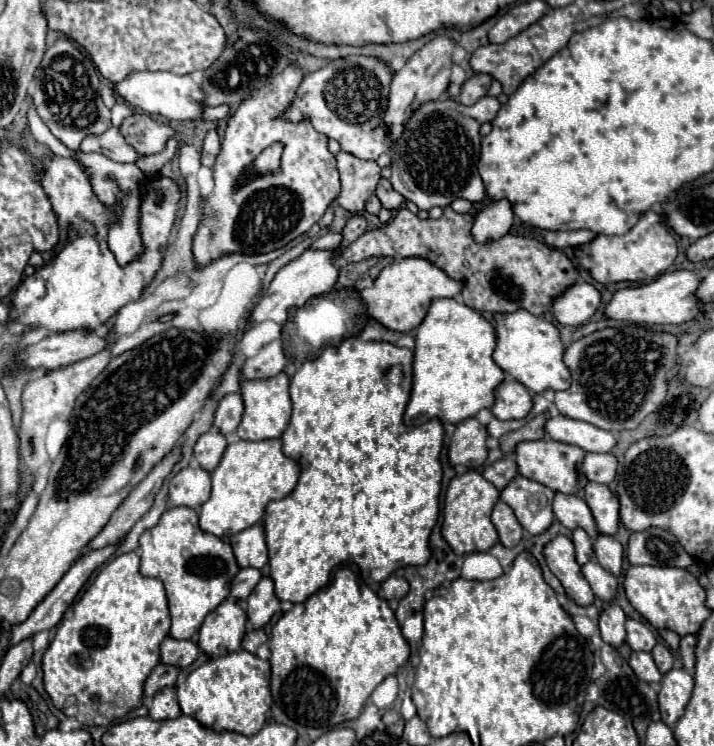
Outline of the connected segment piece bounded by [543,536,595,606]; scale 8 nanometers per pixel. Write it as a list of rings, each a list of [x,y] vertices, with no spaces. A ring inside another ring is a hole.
[[[557,536],[545,546],[543,554],[545,554],[549,570],[561,580],[567,596],[577,606],[591,606],[595,602],[595,594],[589,588],[581,572],[581,566],[575,560],[573,542],[567,536]]]

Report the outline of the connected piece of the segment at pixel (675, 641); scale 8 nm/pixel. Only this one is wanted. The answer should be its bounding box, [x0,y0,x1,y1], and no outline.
[659,630,679,658]

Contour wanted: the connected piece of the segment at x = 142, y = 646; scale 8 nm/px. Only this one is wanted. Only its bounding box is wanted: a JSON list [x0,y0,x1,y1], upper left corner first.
[43,552,171,726]

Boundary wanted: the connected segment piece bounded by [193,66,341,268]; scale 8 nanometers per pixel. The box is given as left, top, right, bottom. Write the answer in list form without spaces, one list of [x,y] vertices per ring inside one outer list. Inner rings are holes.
[[[287,66],[281,74],[265,82],[263,94],[251,92],[229,116],[213,166],[215,188],[203,198],[203,216],[193,236],[193,258],[199,268],[227,254],[265,254],[287,246],[297,236],[309,232],[339,196],[341,182],[335,156],[327,150],[329,138],[317,132],[309,120],[293,124],[283,118],[285,110],[295,100],[303,76],[303,68]],[[275,142],[283,144],[279,170],[255,174],[247,184],[237,186],[253,160]]]

